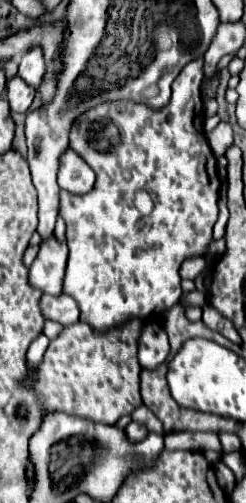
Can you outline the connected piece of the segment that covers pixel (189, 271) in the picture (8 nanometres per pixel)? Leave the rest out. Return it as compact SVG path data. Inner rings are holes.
M189 258L189 262L183 262L181 266L181 278L195 280L203 268L205 268L205 258Z

